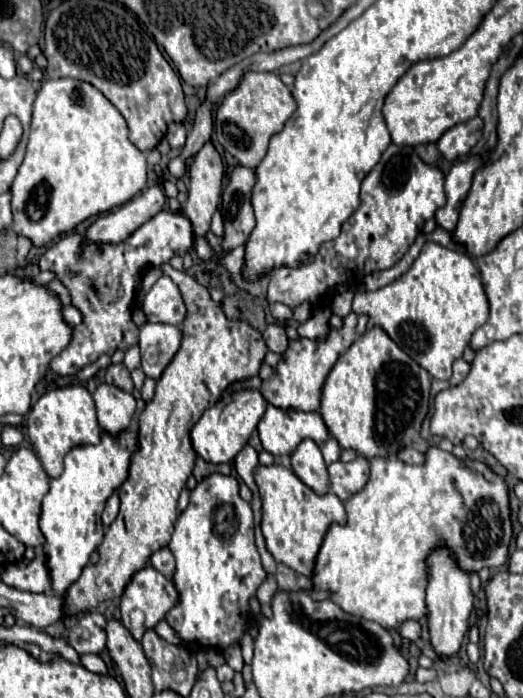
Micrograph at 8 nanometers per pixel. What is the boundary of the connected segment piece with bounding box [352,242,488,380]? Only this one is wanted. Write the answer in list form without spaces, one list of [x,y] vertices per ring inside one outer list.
[[[426,242],[404,276],[374,292],[356,290],[352,310],[368,314],[368,328],[382,326],[432,378],[448,380],[452,376],[452,362],[462,356],[474,330],[488,320],[488,298],[480,270],[466,252]]]

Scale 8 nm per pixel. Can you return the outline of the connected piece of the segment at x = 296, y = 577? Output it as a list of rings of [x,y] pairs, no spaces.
[[[278,564],[276,580],[278,580],[280,590],[306,590],[306,588],[312,588],[312,582],[310,582],[308,576],[302,576],[302,574],[290,570],[284,564]]]

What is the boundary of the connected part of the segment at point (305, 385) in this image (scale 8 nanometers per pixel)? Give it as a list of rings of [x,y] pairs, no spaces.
[[[350,314],[344,318],[342,330],[332,328],[326,340],[308,340],[308,338],[298,338],[292,340],[288,350],[284,352],[282,362],[276,366],[276,374],[268,380],[262,382],[260,392],[264,398],[282,410],[300,410],[300,412],[316,412],[320,408],[320,398],[322,398],[322,386],[326,382],[328,372],[336,364],[338,356],[354,342],[356,338],[356,314]]]

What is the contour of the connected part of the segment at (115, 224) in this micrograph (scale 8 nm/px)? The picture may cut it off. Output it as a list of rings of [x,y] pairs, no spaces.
[[[160,182],[142,194],[134,196],[130,202],[98,216],[84,232],[84,240],[90,244],[96,244],[98,248],[102,244],[120,244],[124,242],[134,230],[138,230],[144,222],[148,222],[152,216],[156,216],[166,202],[166,196],[162,192]]]

